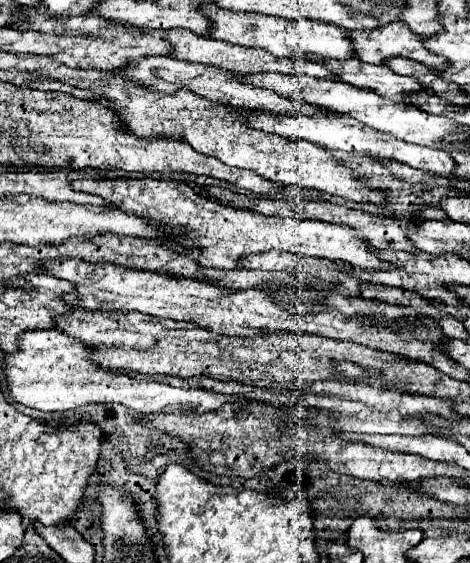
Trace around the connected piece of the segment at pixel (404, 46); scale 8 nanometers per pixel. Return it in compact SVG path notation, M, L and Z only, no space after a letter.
M402 21L380 25L376 29L348 31L346 35L354 43L354 55L364 63L382 63L388 57L406 57L426 67L444 67L444 61L432 57L432 53L420 45L420 35L412 33Z

